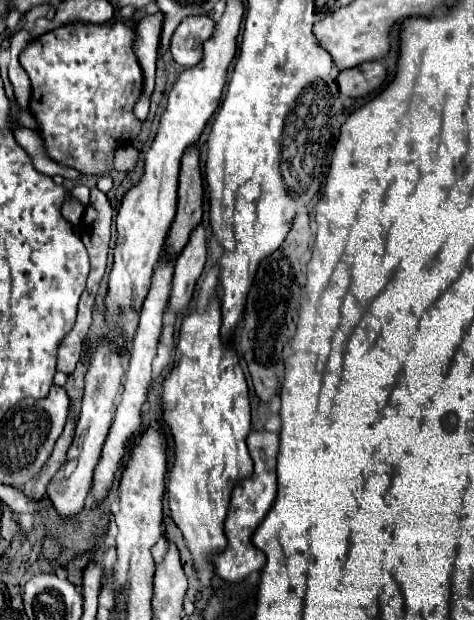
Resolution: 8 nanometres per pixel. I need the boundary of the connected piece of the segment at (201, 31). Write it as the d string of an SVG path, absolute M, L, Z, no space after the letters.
M189 16L185 18L171 38L171 54L173 60L191 68L197 66L203 58L203 42L209 40L215 32L215 22L209 16Z

